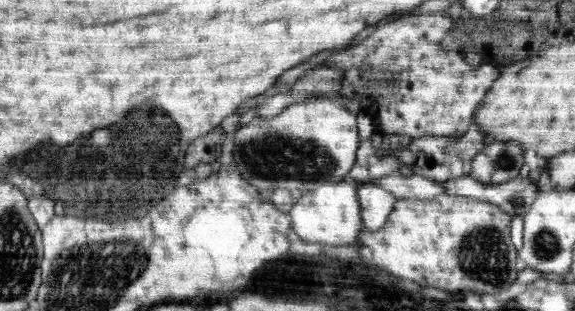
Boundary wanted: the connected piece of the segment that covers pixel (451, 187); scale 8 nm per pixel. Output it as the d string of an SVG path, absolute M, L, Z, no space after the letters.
M471 175L443 182L443 194L491 202L511 215L525 215L536 198L536 183L520 176L502 184L486 184Z

